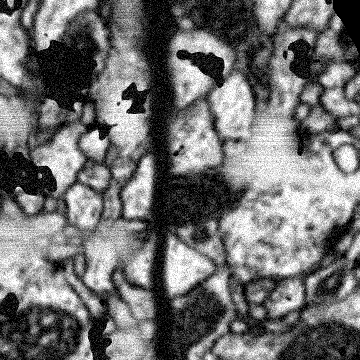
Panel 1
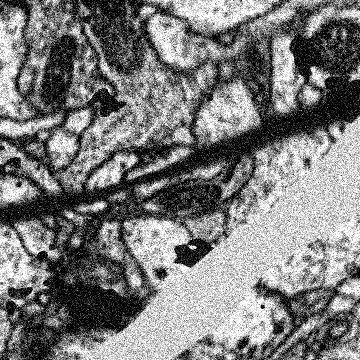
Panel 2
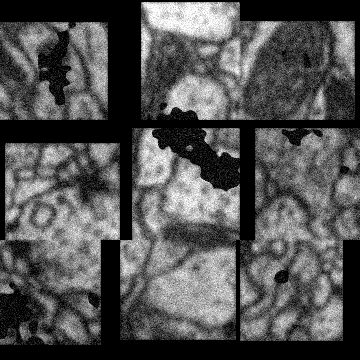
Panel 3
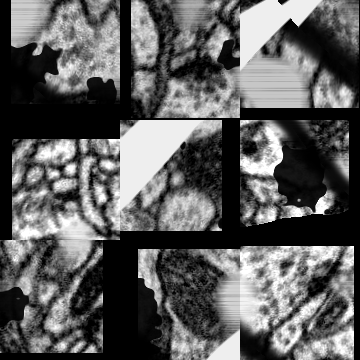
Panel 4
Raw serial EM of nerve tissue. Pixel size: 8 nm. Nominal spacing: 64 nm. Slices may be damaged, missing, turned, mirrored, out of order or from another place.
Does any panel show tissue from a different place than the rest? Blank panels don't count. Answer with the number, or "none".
none

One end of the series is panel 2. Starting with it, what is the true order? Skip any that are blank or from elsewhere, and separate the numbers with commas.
2, 3, 1, 4

